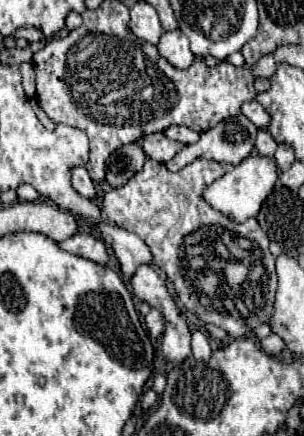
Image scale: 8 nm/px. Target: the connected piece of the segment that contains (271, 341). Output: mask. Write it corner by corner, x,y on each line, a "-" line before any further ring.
273,333
273,335
265,337
265,339
261,339
261,349
265,353
269,353
269,355
281,355
283,349
285,349
285,343
283,343
283,339
279,335

